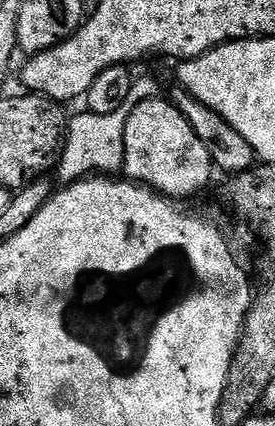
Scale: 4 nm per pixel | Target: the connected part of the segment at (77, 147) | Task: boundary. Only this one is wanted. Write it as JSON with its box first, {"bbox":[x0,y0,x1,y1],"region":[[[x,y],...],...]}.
{"bbox":[56,76,159,183],"region":[[[139,76],[132,83],[132,91],[128,91],[128,99],[120,111],[112,111],[112,115],[95,117],[71,116],[66,130],[66,144],[62,146],[62,156],[58,158],[56,174],[62,183],[73,183],[95,175],[118,175],[124,169],[124,127],[128,123],[128,115],[140,103],[159,96],[158,85],[150,77]]]}

